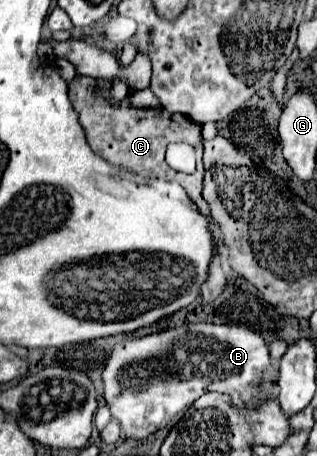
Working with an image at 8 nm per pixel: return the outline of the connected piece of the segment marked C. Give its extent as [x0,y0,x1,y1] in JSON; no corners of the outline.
[69,77,211,217]

